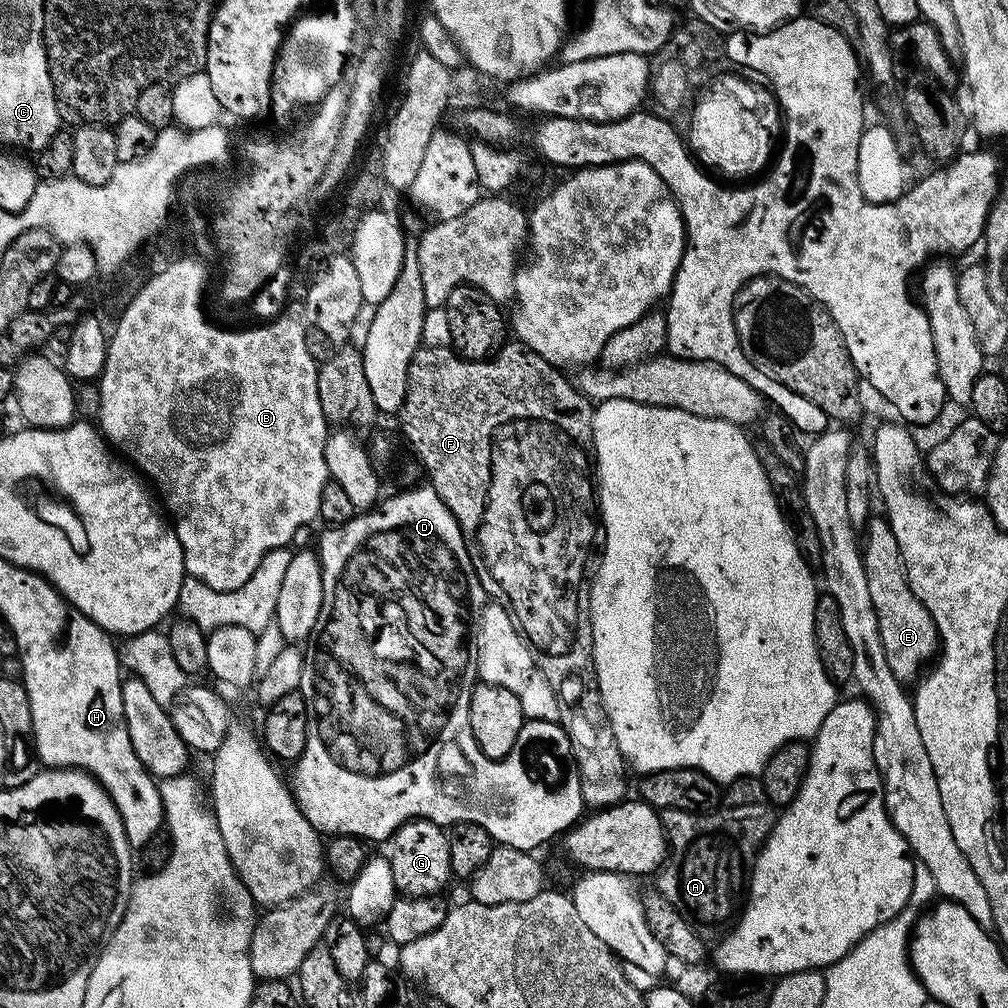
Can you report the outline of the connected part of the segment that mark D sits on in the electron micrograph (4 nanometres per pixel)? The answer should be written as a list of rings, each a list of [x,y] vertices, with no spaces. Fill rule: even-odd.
[[[412,486],[407,490],[400,490],[404,492],[398,493],[397,496],[390,497],[389,500],[387,500],[387,498],[381,499],[378,506],[373,506],[367,510],[361,511],[359,514],[353,516],[350,522],[325,527],[323,529],[325,532],[320,536],[318,555],[320,565],[322,566],[322,610],[318,610],[318,622],[314,622],[314,630],[308,635],[306,647],[303,649],[304,669],[302,670],[301,684],[298,691],[304,696],[304,701],[308,707],[308,737],[306,738],[304,753],[301,754],[300,759],[295,761],[294,764],[294,768],[296,768],[296,788],[294,784],[296,804],[302,810],[302,814],[306,819],[316,827],[316,831],[321,834],[327,834],[329,837],[357,836],[364,842],[371,842],[370,840],[381,840],[381,842],[384,842],[396,833],[398,826],[402,826],[408,820],[433,820],[435,824],[441,826],[477,824],[478,826],[482,826],[482,830],[486,830],[486,834],[492,836],[493,841],[495,841],[497,845],[506,848],[517,848],[523,852],[535,853],[537,851],[536,848],[542,847],[547,840],[554,839],[556,835],[557,839],[561,834],[567,832],[586,812],[586,805],[582,798],[582,786],[580,785],[580,772],[577,770],[576,763],[572,757],[570,738],[566,734],[566,730],[557,721],[525,719],[522,730],[518,734],[518,742],[514,742],[514,750],[510,750],[508,756],[505,756],[503,760],[491,760],[482,754],[482,750],[470,730],[470,718],[468,715],[470,714],[470,694],[472,693],[472,687],[478,682],[478,677],[476,675],[476,634],[478,631],[480,612],[484,609],[486,603],[486,593],[476,573],[474,562],[468,553],[468,543],[464,541],[464,535],[458,526],[458,522],[454,518],[454,514],[450,514],[450,510],[442,502],[442,498],[438,498],[438,494],[432,487],[420,487],[421,486]]]

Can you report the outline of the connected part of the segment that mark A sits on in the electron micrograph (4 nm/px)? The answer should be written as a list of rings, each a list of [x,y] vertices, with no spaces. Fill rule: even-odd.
[[[756,778],[735,781],[723,793],[720,805],[710,812],[663,809],[660,812],[660,821],[664,823],[664,832],[668,835],[670,855],[663,868],[655,873],[655,887],[666,898],[666,902],[677,908],[685,920],[697,929],[722,927],[728,919],[731,921],[737,915],[742,893],[750,880],[752,865],[756,863],[760,847],[768,840],[776,817],[774,806],[766,798],[763,783]]]

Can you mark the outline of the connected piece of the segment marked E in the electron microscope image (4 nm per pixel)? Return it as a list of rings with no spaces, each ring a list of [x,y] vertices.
[[[873,515],[863,529],[862,551],[866,586],[870,586],[870,598],[878,614],[878,634],[882,634],[882,650],[886,650],[890,670],[894,670],[894,678],[905,682],[915,681],[937,655],[940,636],[930,610],[926,610],[914,590],[910,590],[902,554],[898,550],[898,538],[894,538],[894,530],[890,530],[883,515]]]

